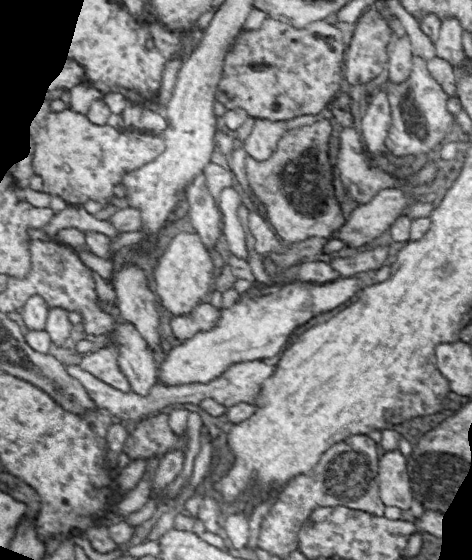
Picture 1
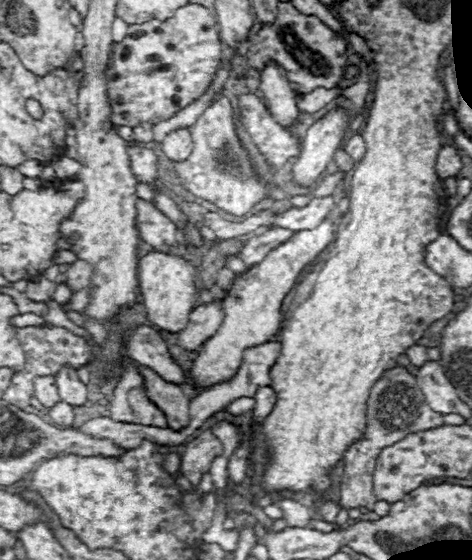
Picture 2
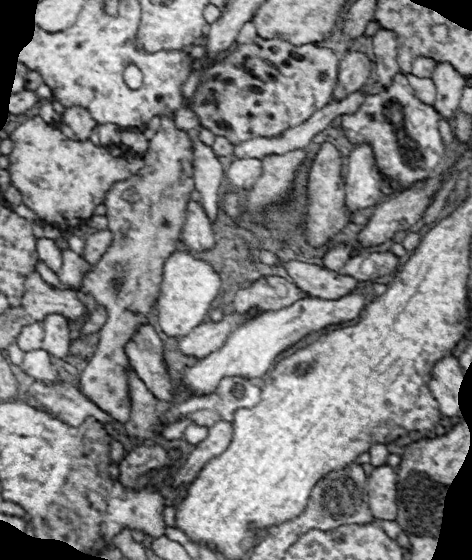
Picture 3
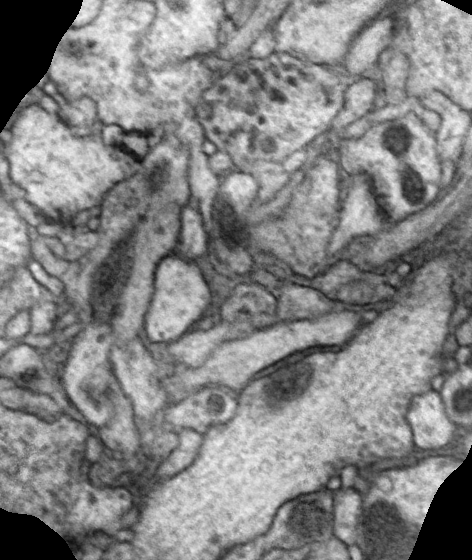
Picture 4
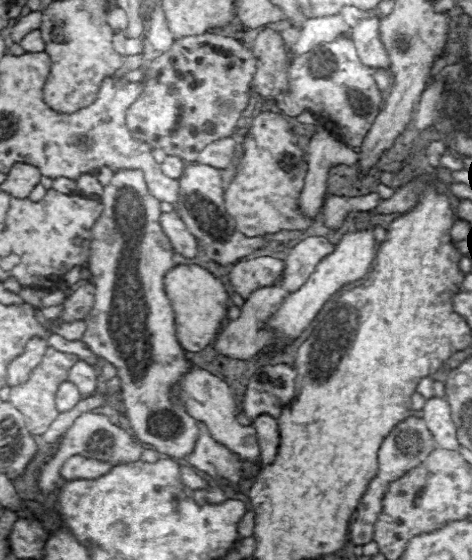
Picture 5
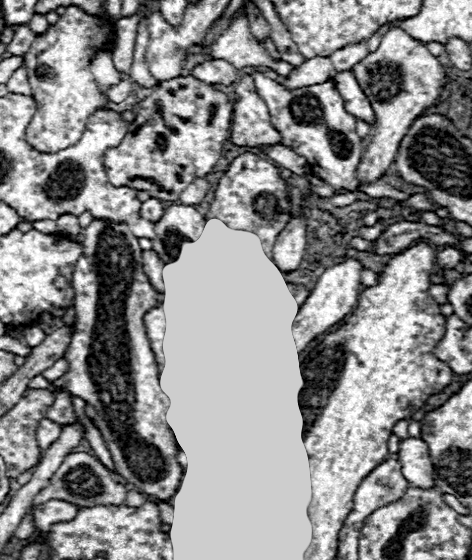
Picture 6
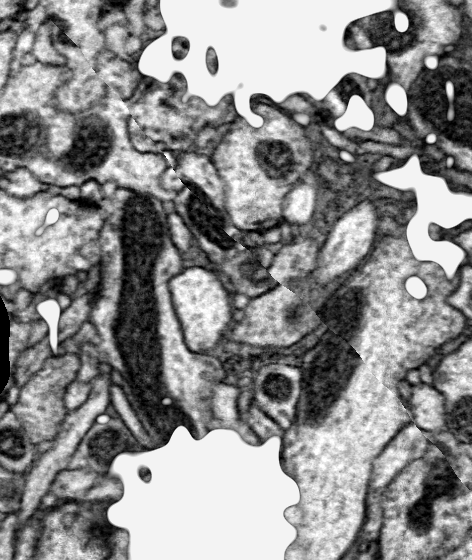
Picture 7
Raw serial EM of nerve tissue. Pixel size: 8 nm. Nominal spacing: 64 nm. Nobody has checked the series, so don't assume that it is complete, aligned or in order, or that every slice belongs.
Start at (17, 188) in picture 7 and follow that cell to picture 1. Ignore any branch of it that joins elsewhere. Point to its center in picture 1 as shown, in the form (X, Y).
(98, 113)

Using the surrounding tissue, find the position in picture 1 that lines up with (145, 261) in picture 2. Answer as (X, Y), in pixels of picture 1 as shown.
(181, 236)

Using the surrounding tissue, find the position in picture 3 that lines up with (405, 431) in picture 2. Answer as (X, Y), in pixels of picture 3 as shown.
(339, 523)

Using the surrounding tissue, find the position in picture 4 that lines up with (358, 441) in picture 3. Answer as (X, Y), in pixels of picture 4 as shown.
(330, 466)

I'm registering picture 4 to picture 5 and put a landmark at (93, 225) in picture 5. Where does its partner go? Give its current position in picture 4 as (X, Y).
(120, 181)

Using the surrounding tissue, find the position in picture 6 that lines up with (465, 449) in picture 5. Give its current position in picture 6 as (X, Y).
(444, 493)

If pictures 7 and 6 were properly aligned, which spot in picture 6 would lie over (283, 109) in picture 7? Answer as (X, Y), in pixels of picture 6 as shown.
(271, 158)

